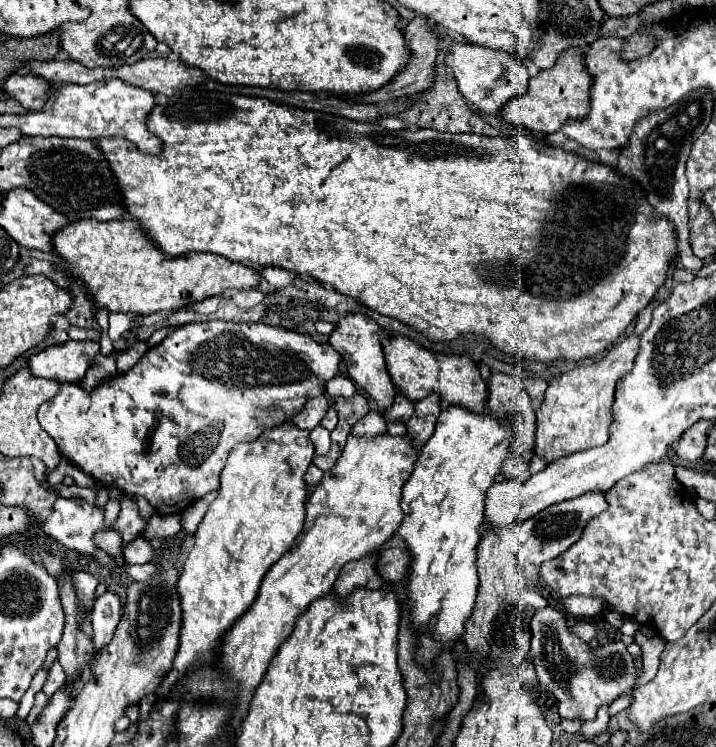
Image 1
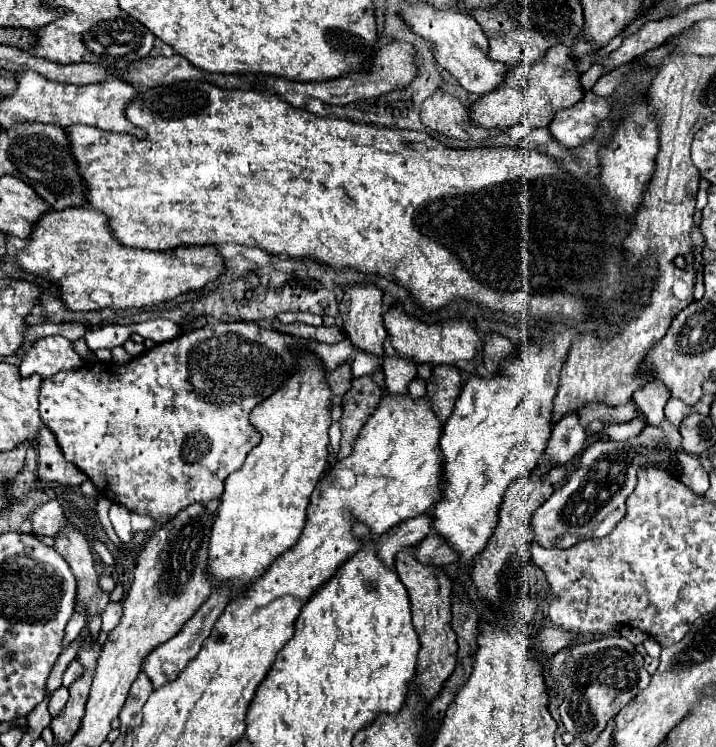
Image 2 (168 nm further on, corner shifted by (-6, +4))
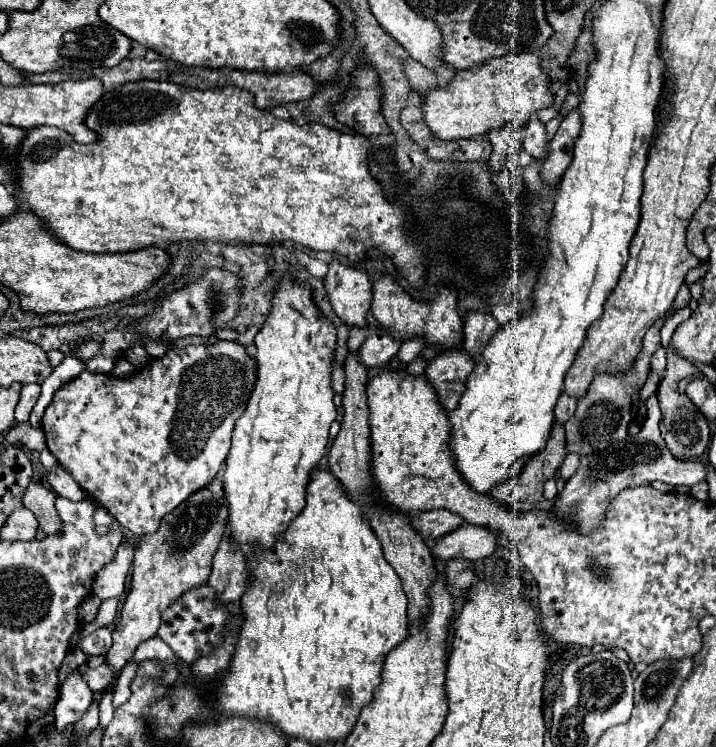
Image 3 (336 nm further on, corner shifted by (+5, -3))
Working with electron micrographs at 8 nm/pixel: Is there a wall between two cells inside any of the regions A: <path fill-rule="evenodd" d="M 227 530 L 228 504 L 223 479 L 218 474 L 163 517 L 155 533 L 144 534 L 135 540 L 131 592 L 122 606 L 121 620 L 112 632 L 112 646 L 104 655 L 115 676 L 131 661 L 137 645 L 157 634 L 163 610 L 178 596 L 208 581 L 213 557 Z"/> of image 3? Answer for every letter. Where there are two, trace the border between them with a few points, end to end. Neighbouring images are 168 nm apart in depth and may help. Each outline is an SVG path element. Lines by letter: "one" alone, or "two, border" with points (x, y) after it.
A: one

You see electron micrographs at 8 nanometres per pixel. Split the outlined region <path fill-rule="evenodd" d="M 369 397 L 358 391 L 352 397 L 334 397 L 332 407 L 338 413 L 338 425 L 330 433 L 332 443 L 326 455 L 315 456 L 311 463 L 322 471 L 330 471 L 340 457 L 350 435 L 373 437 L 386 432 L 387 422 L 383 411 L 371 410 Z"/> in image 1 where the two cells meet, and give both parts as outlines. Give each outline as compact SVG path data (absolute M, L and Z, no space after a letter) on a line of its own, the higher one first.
M358 391L348 398L340 396L333 398L332 407L338 413L338 425L330 433L332 446L326 455L315 456L311 460L313 465L318 466L324 472L330 471L334 467L356 422L371 413L371 403L368 399L369 397L363 391Z
M371 410L361 421L354 425L351 435L373 437L376 434L386 432L387 424L383 411Z

